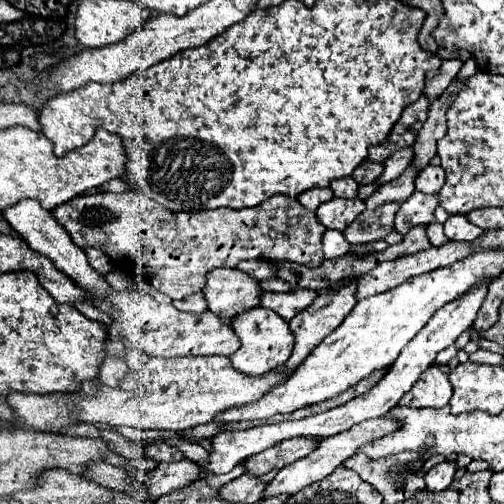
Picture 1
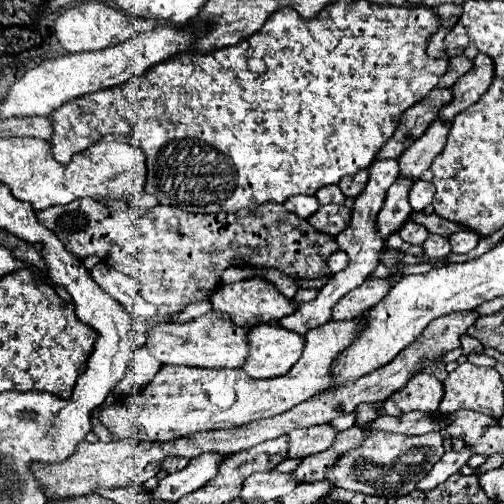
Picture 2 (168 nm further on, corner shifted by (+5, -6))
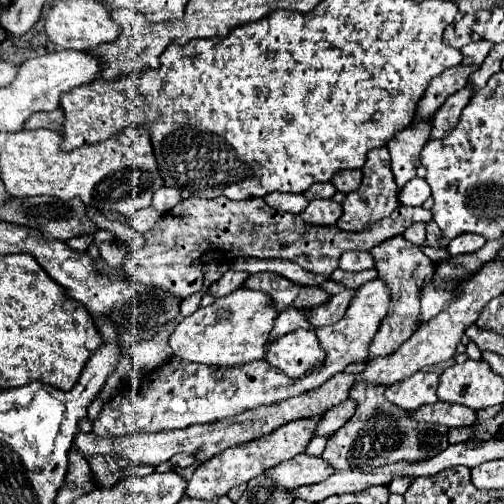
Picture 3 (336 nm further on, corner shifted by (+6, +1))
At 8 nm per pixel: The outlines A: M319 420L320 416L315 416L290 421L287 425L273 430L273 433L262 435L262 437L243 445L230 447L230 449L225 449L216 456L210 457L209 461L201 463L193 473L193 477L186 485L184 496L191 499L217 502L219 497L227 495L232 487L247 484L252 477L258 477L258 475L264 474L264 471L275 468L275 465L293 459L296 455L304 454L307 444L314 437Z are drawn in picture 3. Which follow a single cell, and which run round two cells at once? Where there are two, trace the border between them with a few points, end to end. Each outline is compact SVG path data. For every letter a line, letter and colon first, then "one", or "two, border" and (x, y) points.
A: one

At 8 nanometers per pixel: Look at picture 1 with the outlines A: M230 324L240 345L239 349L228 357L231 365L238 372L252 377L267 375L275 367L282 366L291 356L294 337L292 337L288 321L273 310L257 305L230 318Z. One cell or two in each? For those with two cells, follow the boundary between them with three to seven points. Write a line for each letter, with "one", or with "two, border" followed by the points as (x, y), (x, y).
A: one

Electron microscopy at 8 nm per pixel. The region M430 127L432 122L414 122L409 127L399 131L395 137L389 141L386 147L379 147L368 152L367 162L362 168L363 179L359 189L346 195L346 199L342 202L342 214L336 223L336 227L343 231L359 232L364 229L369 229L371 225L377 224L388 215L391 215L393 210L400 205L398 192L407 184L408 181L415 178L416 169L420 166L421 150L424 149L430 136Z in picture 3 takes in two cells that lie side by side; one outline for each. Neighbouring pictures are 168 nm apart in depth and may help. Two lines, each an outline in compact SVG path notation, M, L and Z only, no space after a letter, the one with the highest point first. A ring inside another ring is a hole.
M431 121L414 122L396 133L386 145L398 192L416 176L416 169L420 166L421 150L429 140L430 127L432 127Z
M386 147L368 152L367 162L362 168L363 179L359 189L346 195L342 202L342 214L336 227L343 231L359 232L377 224L400 205L398 187L391 171L390 154Z

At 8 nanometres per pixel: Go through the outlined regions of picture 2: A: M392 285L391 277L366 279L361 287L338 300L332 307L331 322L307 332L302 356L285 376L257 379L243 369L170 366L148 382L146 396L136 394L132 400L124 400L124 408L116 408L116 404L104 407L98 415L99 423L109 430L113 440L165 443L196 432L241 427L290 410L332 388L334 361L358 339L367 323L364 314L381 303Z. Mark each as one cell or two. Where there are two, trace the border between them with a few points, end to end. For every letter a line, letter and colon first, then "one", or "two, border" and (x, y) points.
A: two, border (363, 316), (347, 319), (331, 321)

